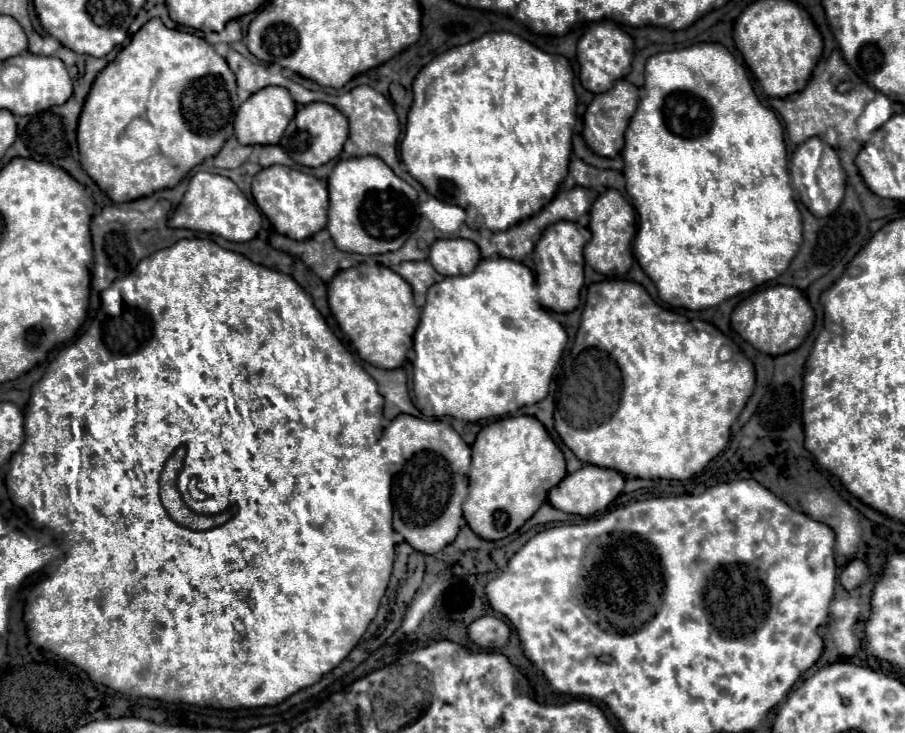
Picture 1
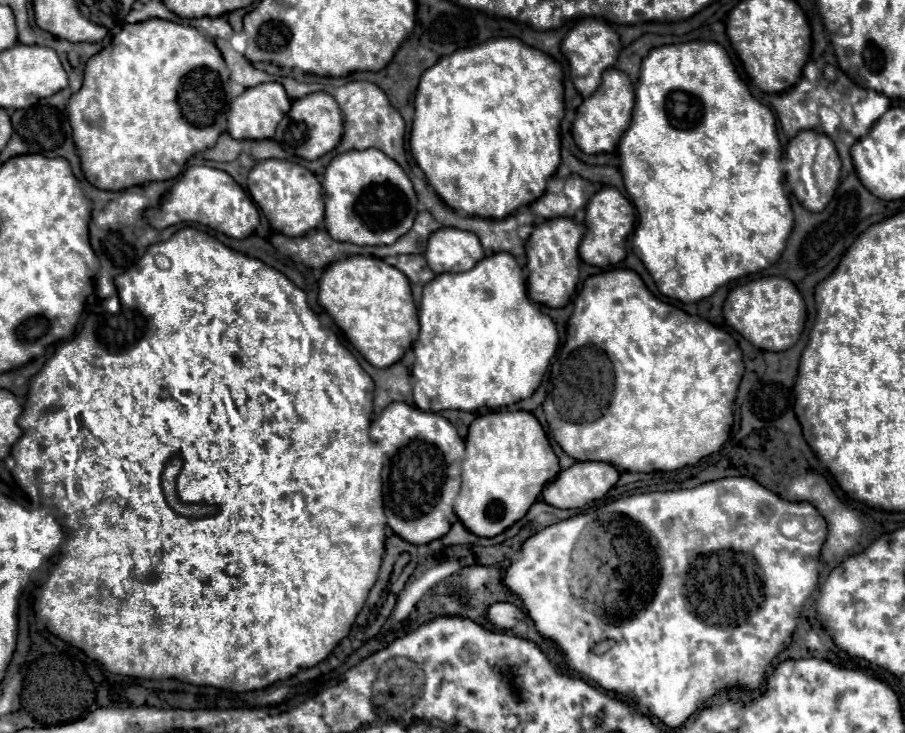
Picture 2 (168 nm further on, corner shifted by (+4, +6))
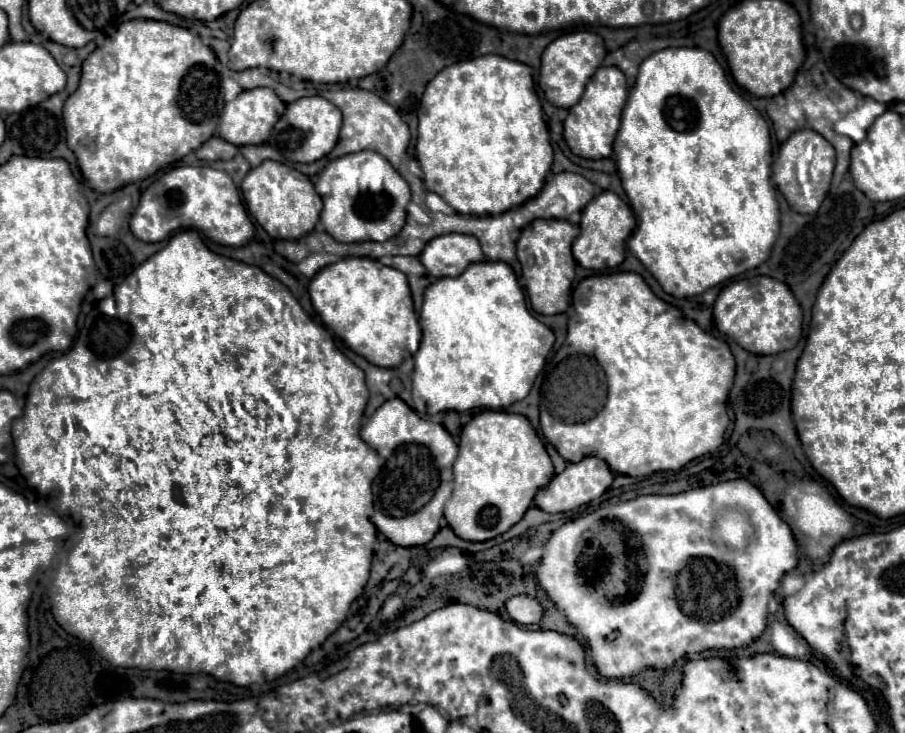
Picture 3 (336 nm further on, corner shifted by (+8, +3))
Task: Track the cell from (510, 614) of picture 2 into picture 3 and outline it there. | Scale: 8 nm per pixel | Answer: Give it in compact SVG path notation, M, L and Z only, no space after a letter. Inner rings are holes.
M517 595L517 597L507 599L505 609L507 609L509 619L519 623L519 625L537 623L541 619L541 615L543 615L541 605L537 601L533 601L533 599L529 599L527 595Z

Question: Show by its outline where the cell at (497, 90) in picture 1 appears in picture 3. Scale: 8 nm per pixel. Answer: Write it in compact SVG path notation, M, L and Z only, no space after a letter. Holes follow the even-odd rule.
M489 53L489 55L481 55L481 57L475 57L475 59L469 59L469 61L459 61L455 65L449 65L445 69L441 69L425 87L423 91L423 97L421 97L421 111L419 113L419 137L417 137L417 145L415 145L415 151L417 151L417 161L423 169L423 181L425 181L425 187L437 195L441 195L457 213L463 213L463 215L499 215L499 213L505 213L507 209L511 207L517 207L517 205L523 205L525 201L533 199L543 183L545 183L545 177L551 169L551 163L553 163L553 149L551 149L551 143L549 143L549 131L547 131L547 125L545 125L545 119L543 119L543 107L541 107L541 101L539 101L539 95L535 91L535 81L533 81L533 69L525 63L519 63L519 61L509 61L501 55L495 55L495 53Z

